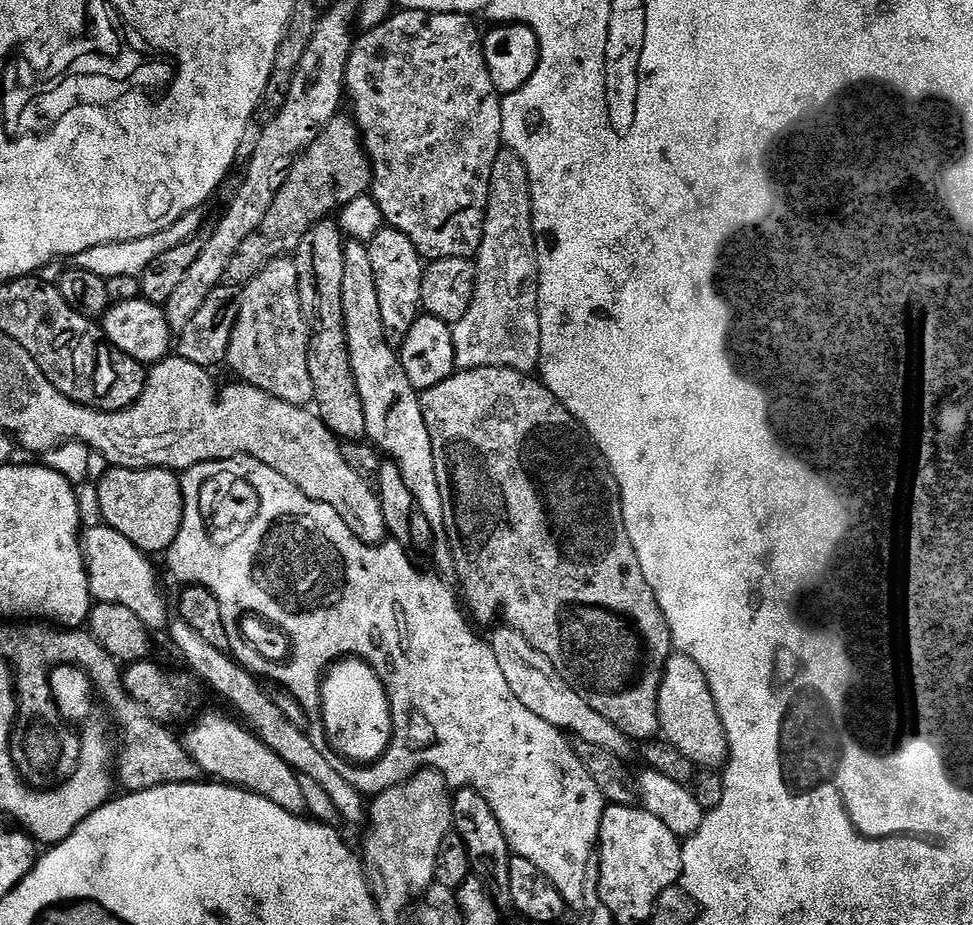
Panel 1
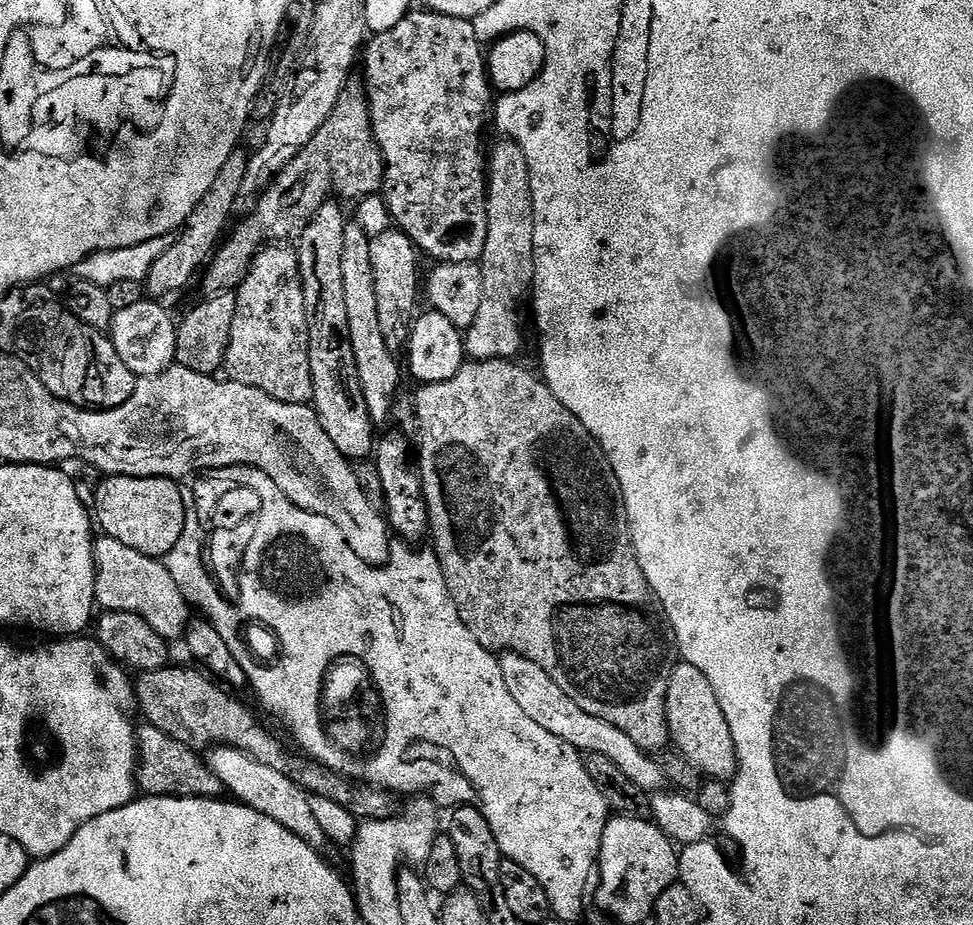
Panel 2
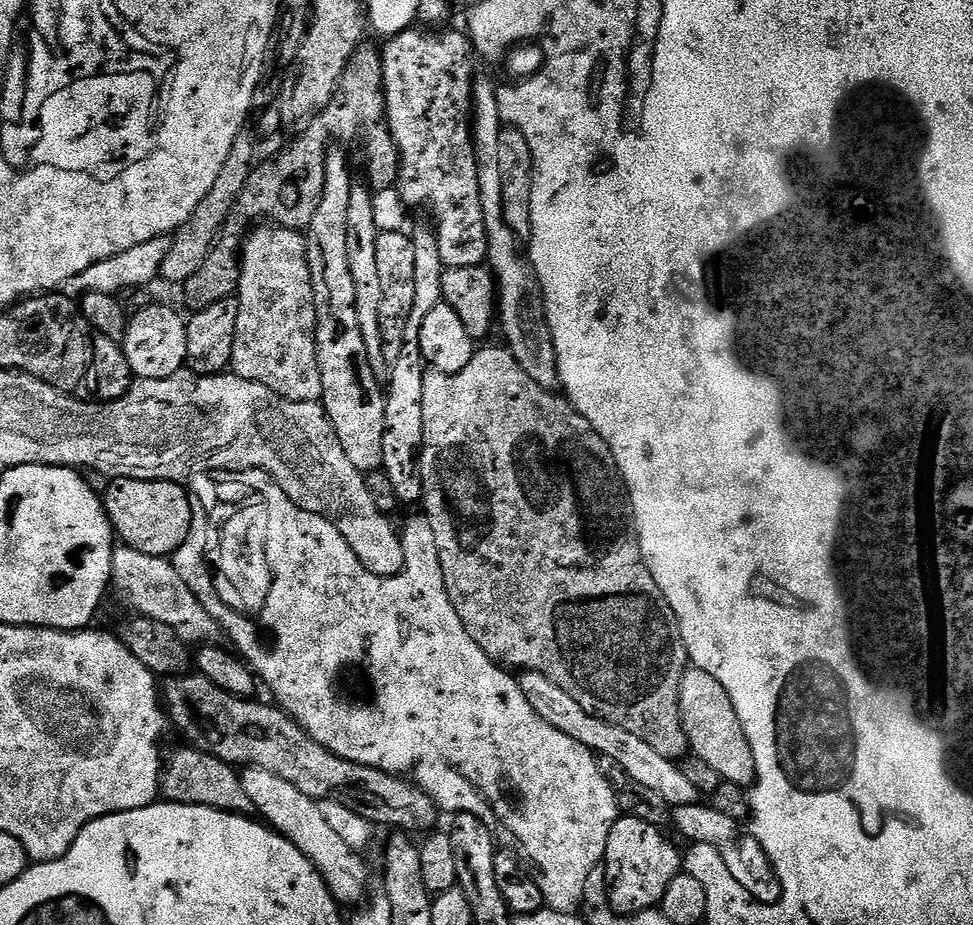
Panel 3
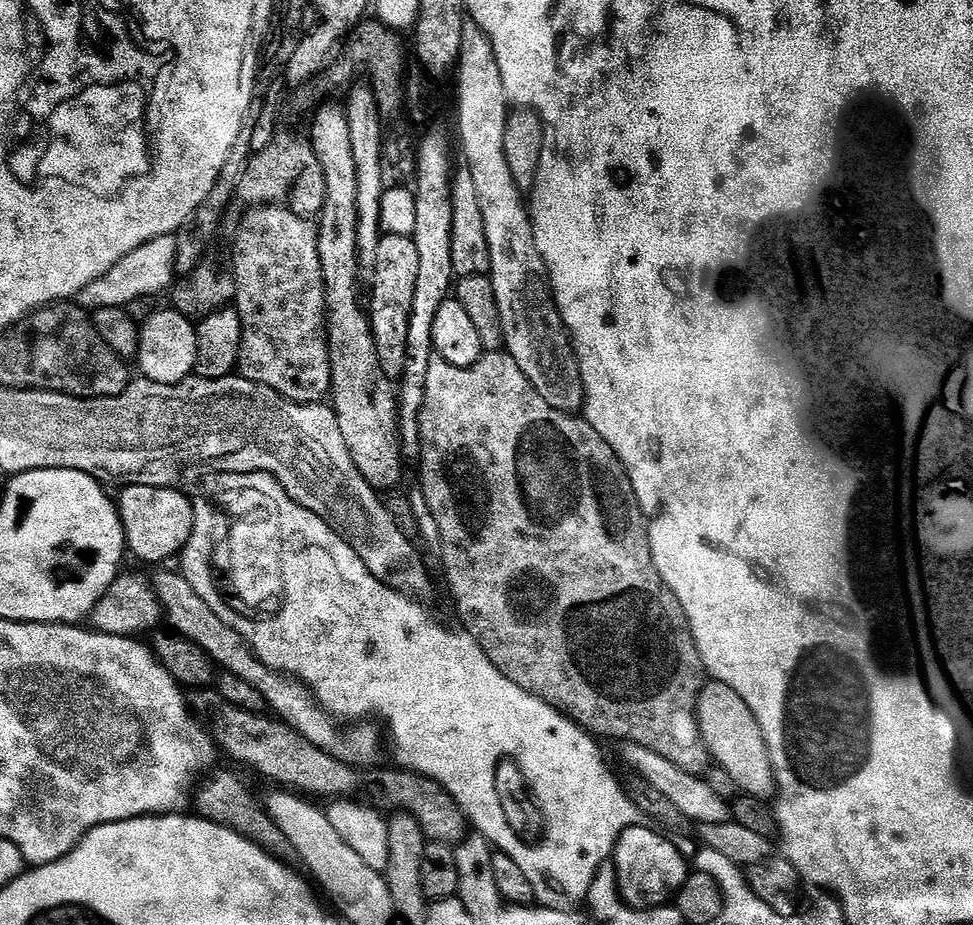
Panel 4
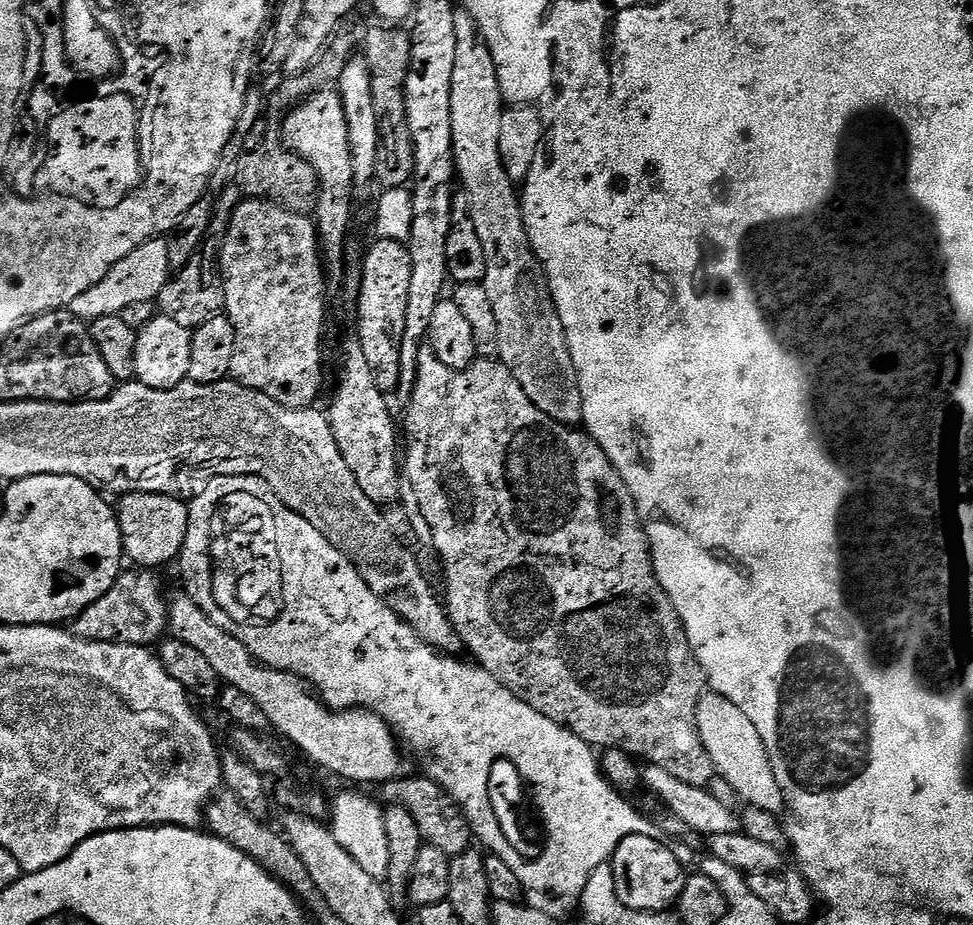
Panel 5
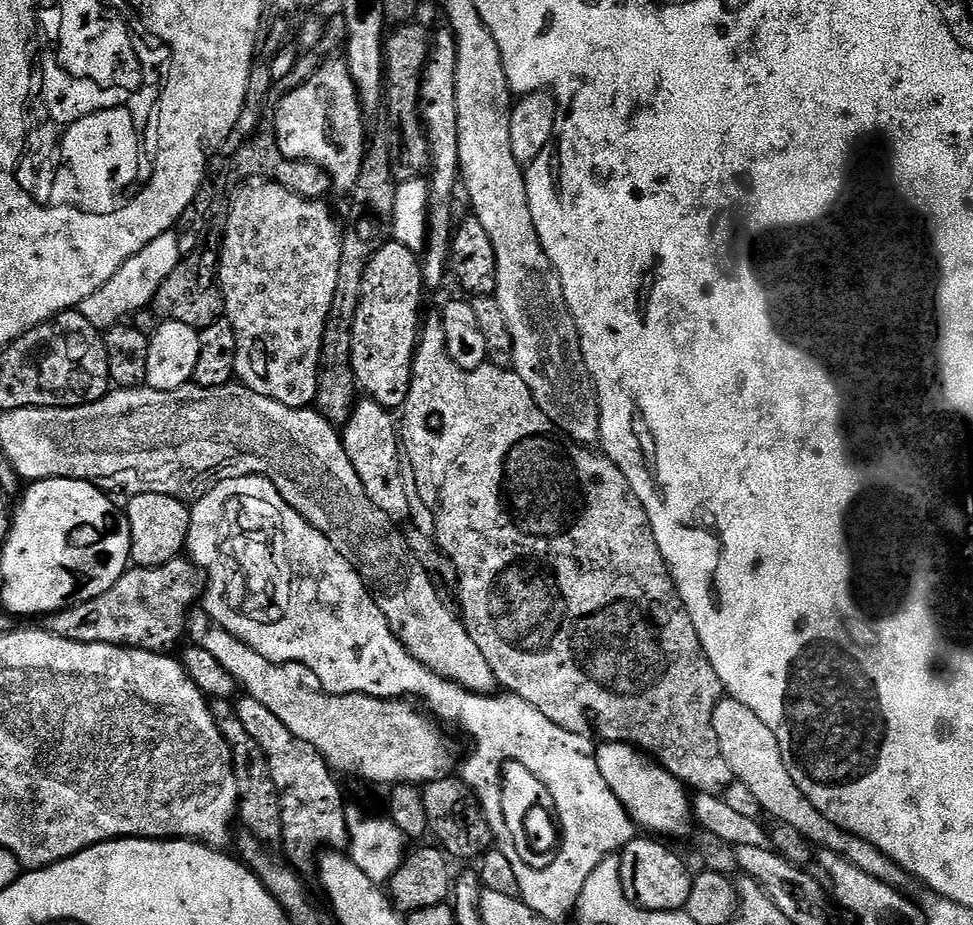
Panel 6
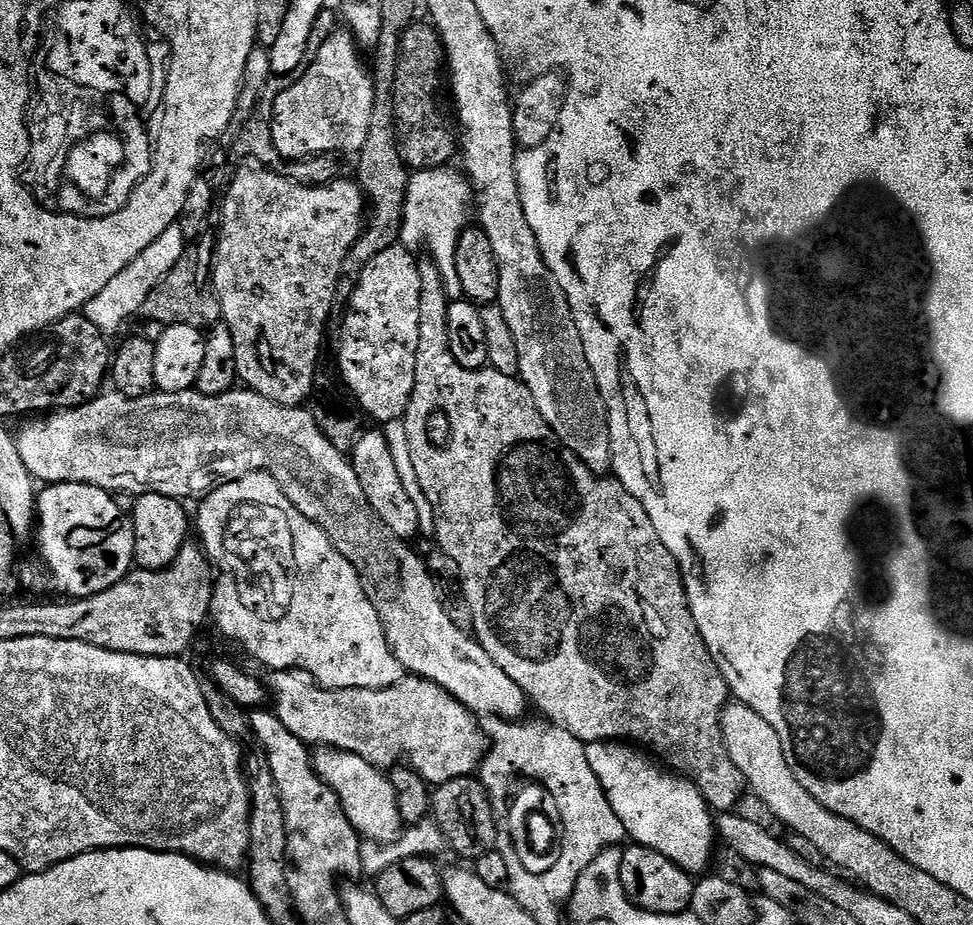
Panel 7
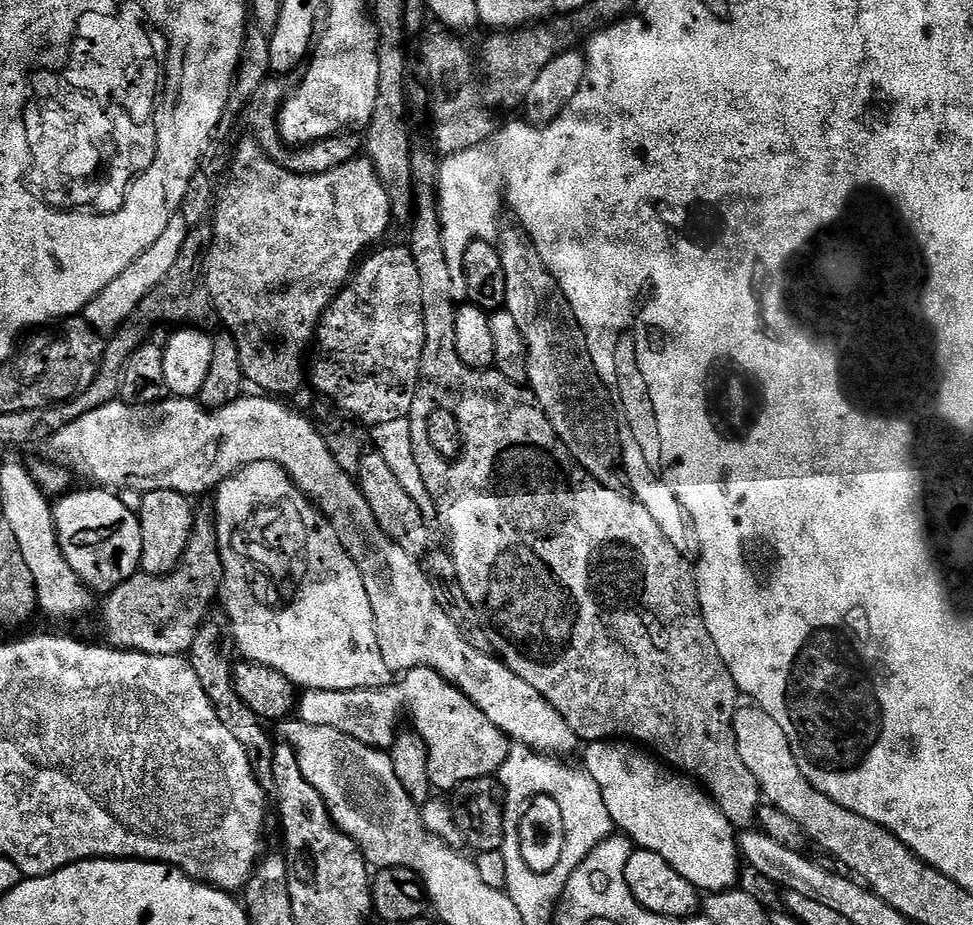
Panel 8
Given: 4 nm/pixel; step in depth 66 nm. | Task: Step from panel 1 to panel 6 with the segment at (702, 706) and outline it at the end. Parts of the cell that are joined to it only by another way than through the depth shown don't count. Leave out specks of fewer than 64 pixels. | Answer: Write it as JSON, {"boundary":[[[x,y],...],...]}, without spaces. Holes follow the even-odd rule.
{"boundary":[[[721,698],[716,701],[716,709],[712,714],[714,734],[718,734],[718,746],[722,750],[722,758],[730,766],[733,777],[744,784],[758,798],[761,809],[772,815],[773,821],[781,820],[786,826],[794,826],[798,834],[811,840],[813,845],[820,846],[837,856],[843,856],[858,870],[866,870],[874,878],[884,884],[900,886],[906,880],[904,869],[891,860],[886,853],[878,850],[869,840],[854,836],[838,827],[832,820],[826,819],[818,809],[794,786],[794,778],[790,778],[790,770],[786,770],[786,762],[782,762],[782,750],[778,750],[778,738],[770,734],[770,726],[754,714],[742,702],[731,698]]]}

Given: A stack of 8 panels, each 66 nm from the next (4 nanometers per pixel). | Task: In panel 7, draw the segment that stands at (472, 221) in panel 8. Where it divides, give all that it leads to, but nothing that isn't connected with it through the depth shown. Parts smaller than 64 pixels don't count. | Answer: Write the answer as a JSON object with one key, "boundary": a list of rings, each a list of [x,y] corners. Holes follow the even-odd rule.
{"boundary":[[[452,166],[435,170],[416,170],[409,175],[406,202],[403,210],[403,226],[400,241],[403,247],[413,247],[414,231],[417,228],[428,239],[432,247],[431,259],[436,261],[442,274],[445,292],[452,294],[459,289],[456,277],[456,247],[458,238],[465,228],[469,227],[468,207],[474,204],[474,188],[467,175],[458,173]]]}

